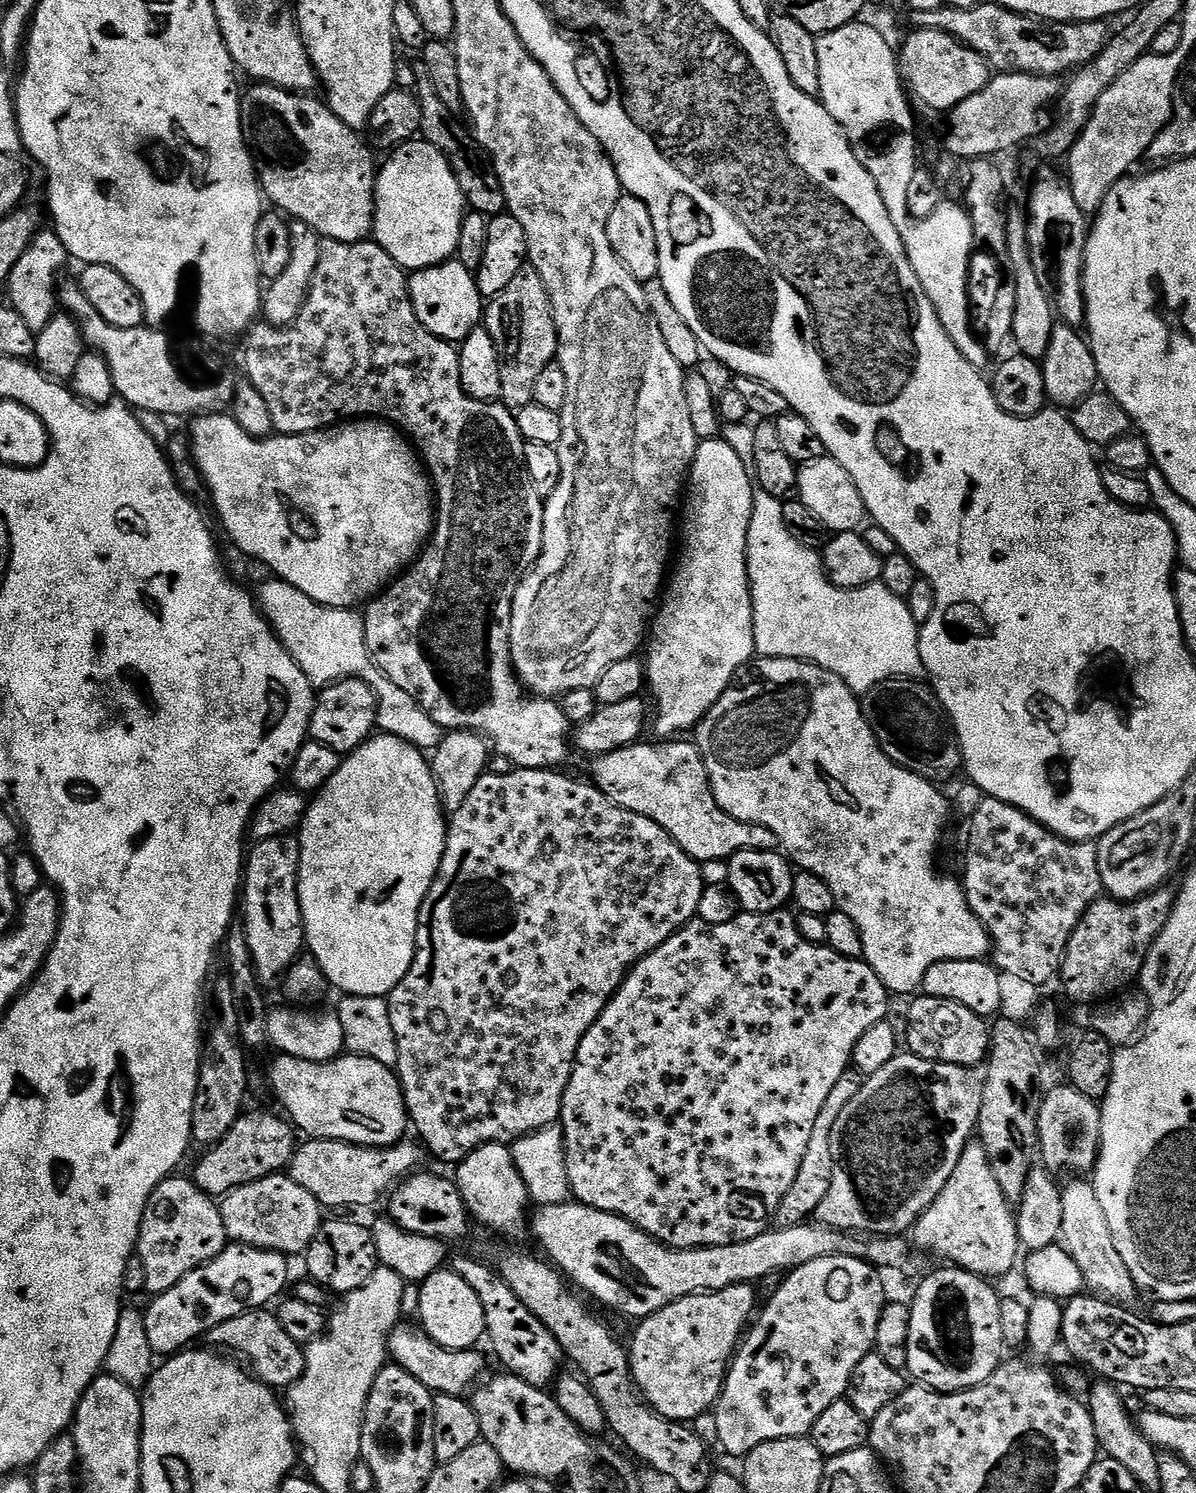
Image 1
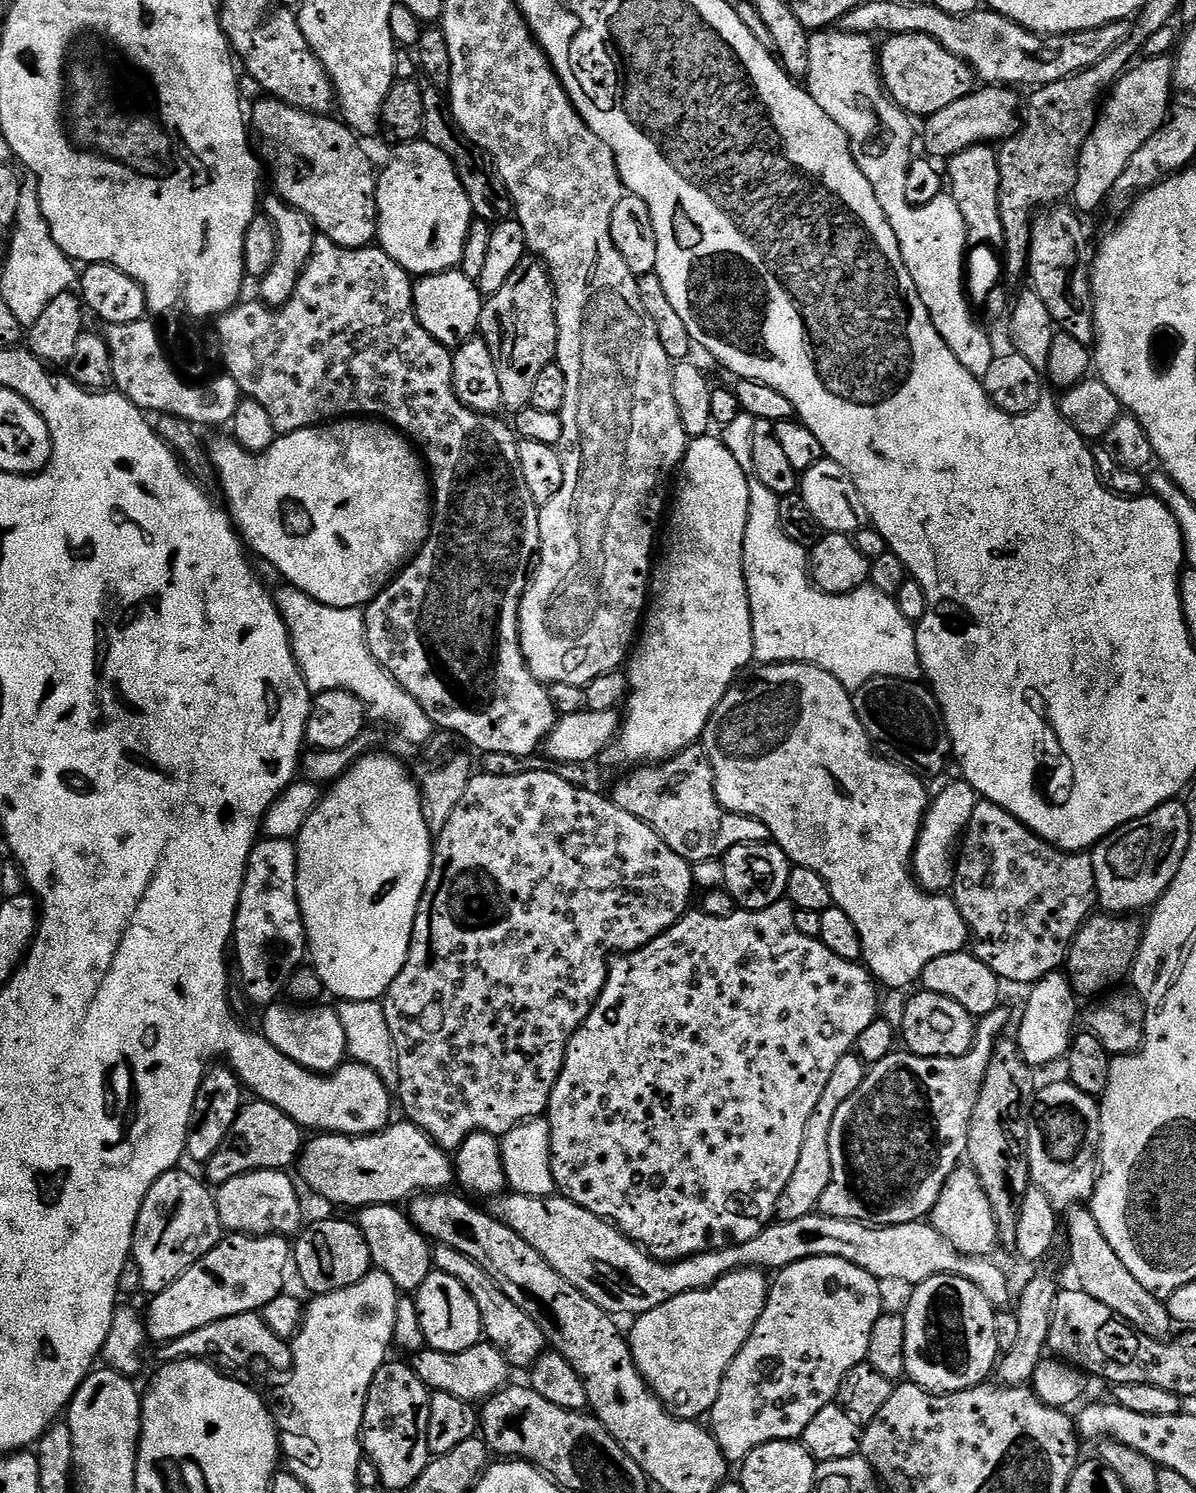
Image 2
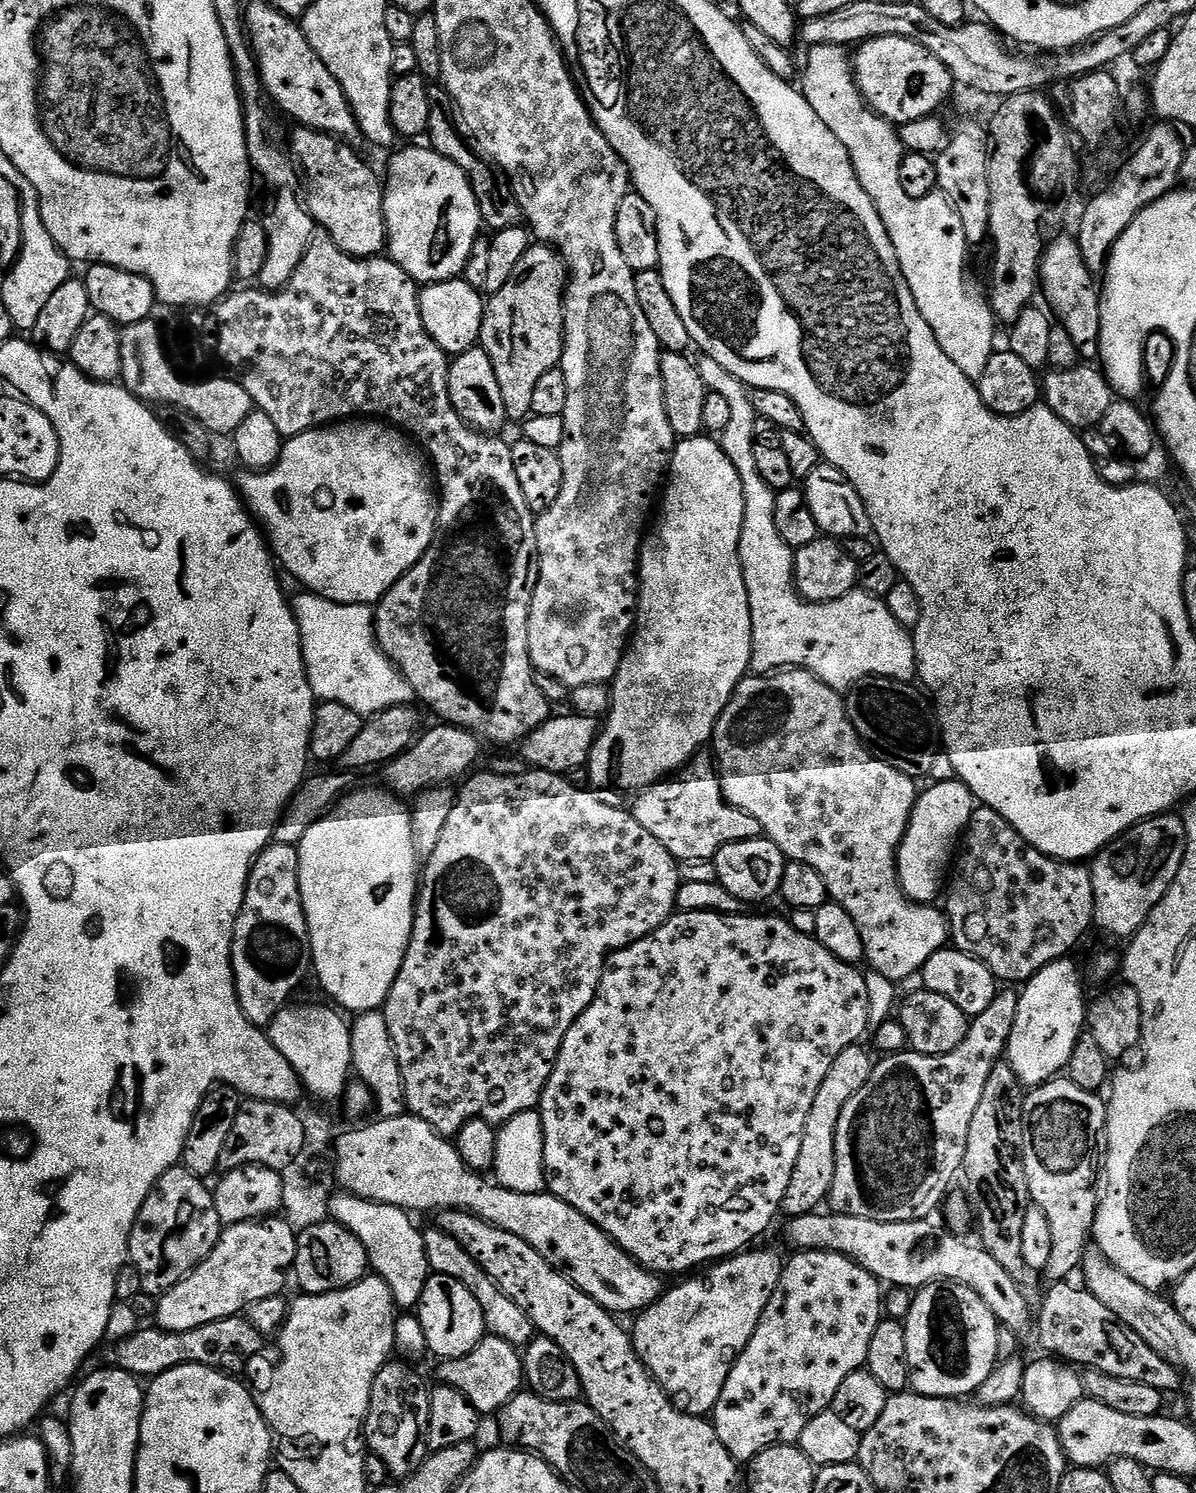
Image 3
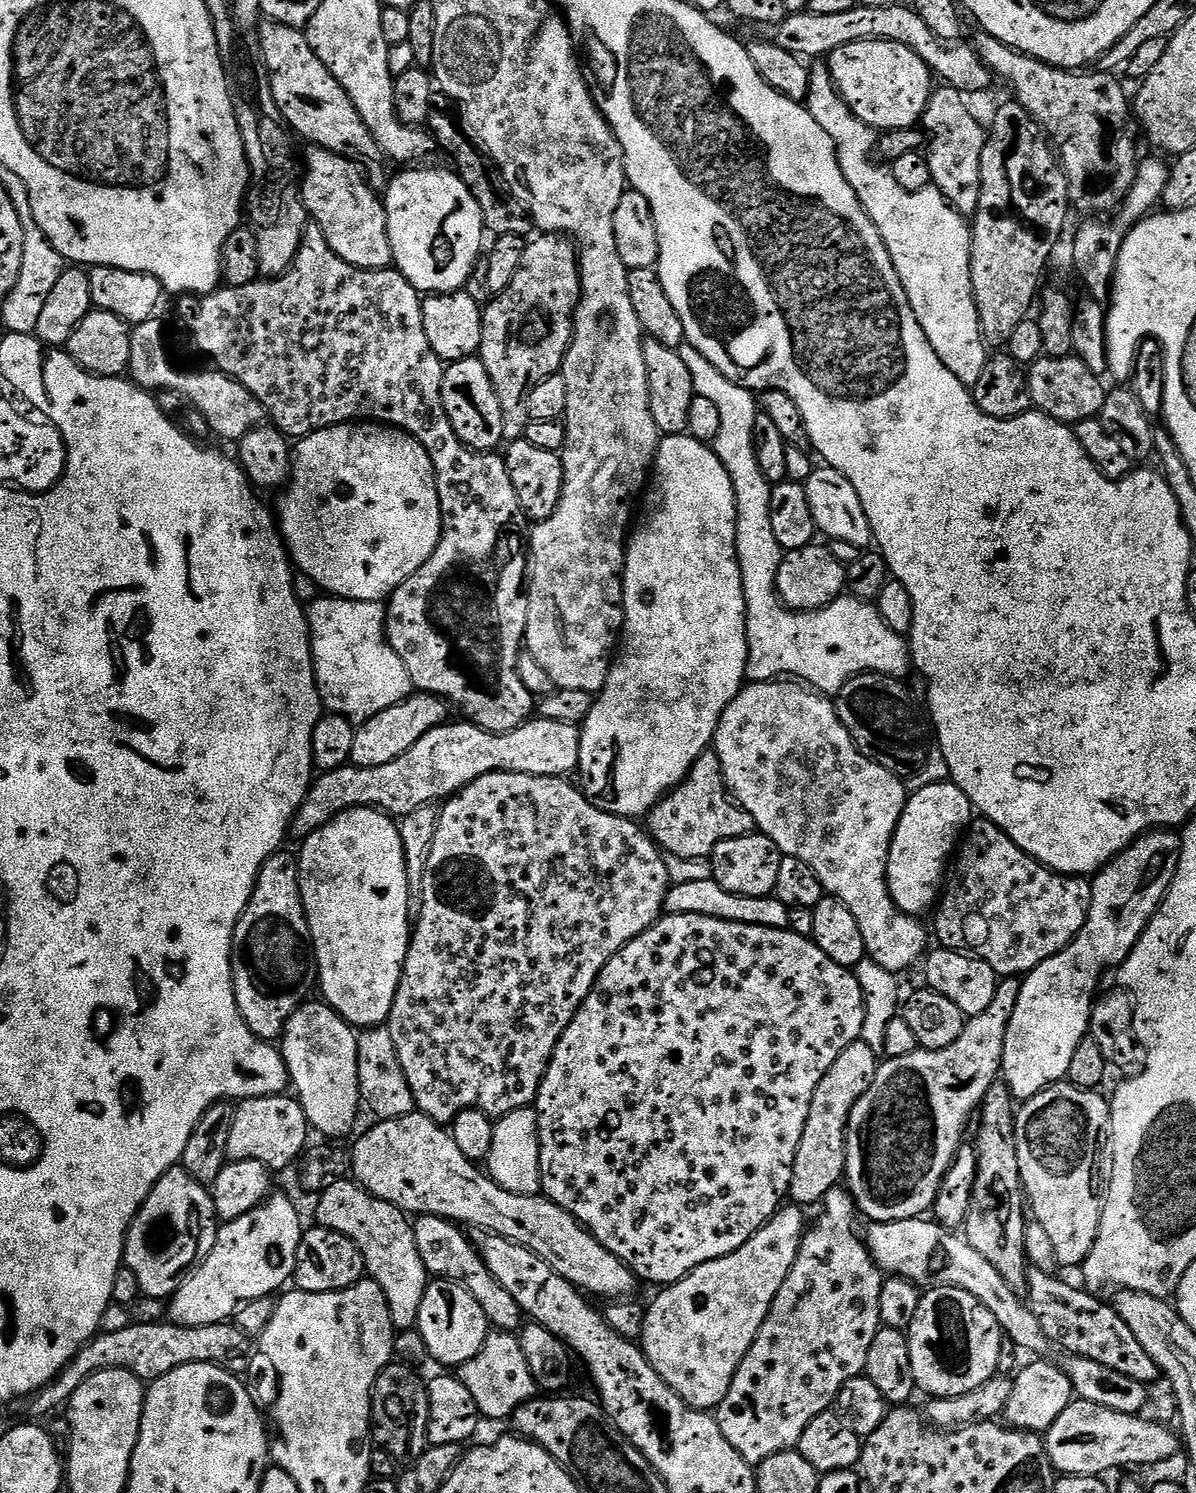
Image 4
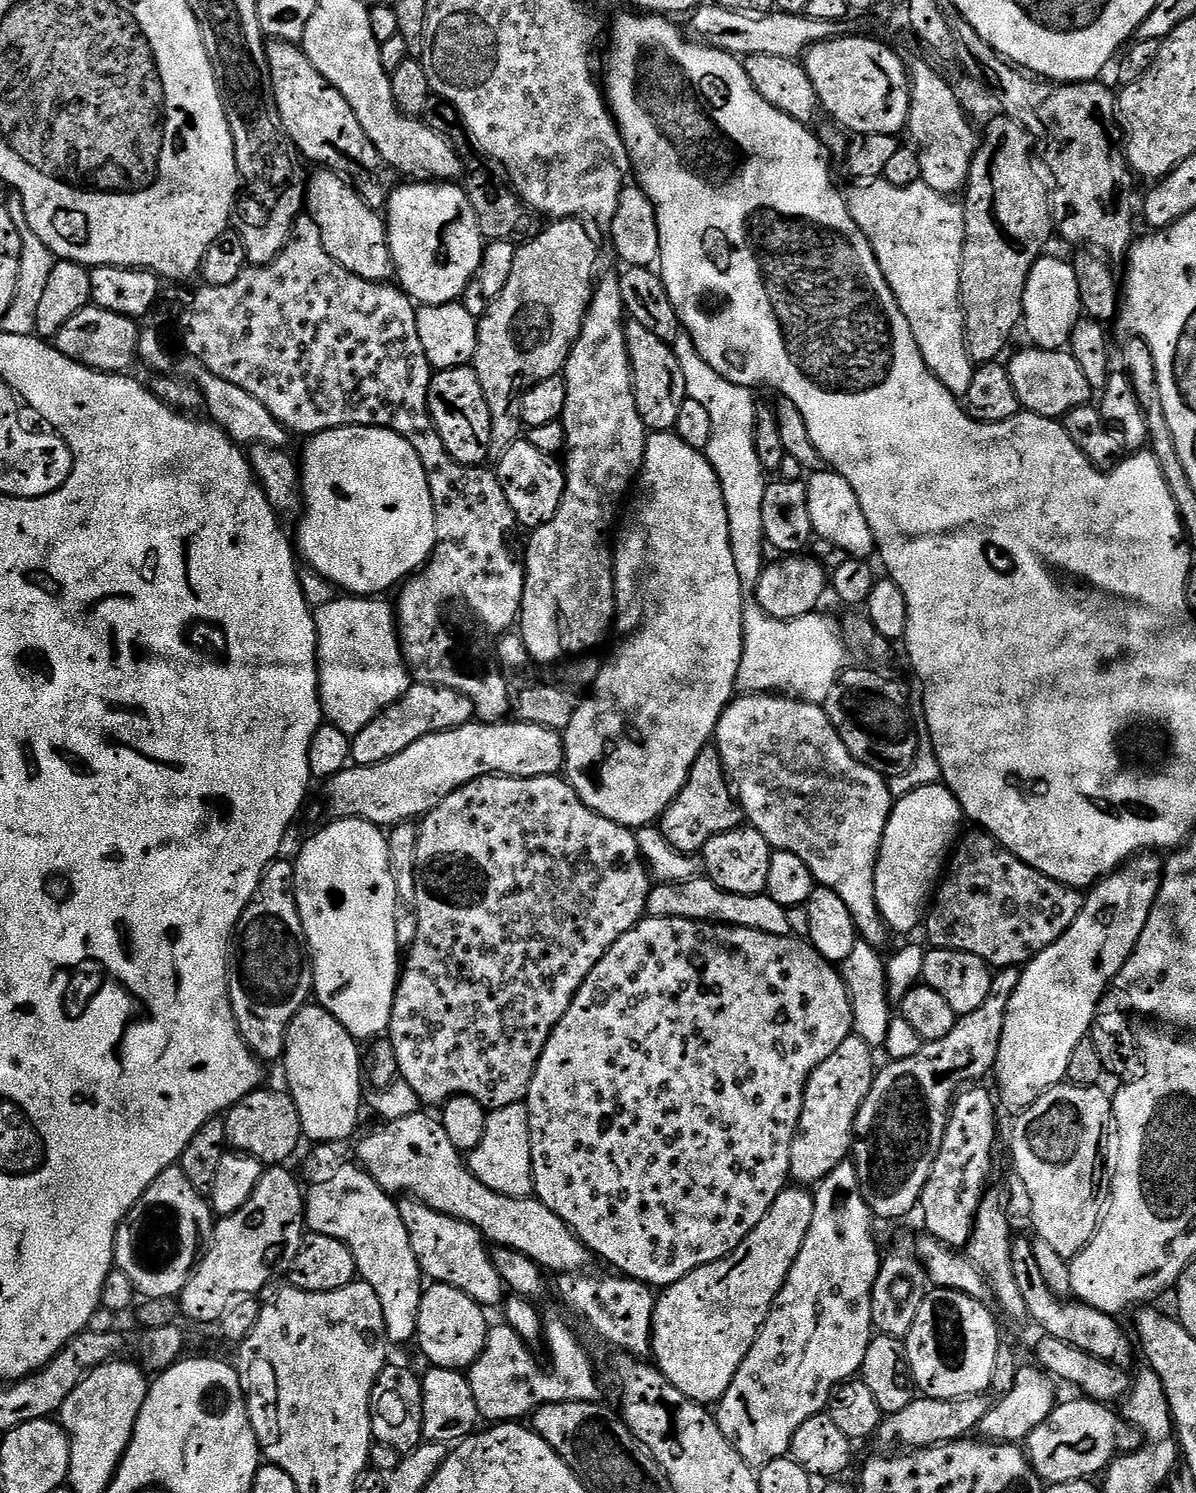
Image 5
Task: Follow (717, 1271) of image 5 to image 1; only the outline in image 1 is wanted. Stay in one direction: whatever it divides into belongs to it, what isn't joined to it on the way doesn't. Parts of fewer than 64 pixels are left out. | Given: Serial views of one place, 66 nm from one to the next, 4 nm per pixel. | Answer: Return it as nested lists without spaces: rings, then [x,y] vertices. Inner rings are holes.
[[[735,1284],[717,1292],[699,1292],[696,1296],[670,1302],[670,1306],[662,1306],[662,1310],[643,1317],[637,1323],[640,1325],[632,1336],[632,1344],[627,1345],[632,1381],[636,1383],[636,1391],[644,1403],[649,1404],[664,1420],[692,1422],[688,1420],[696,1420],[703,1412],[713,1411],[724,1388],[724,1378],[728,1375],[732,1357],[749,1327],[750,1317],[757,1311],[754,1289],[752,1284]]]

